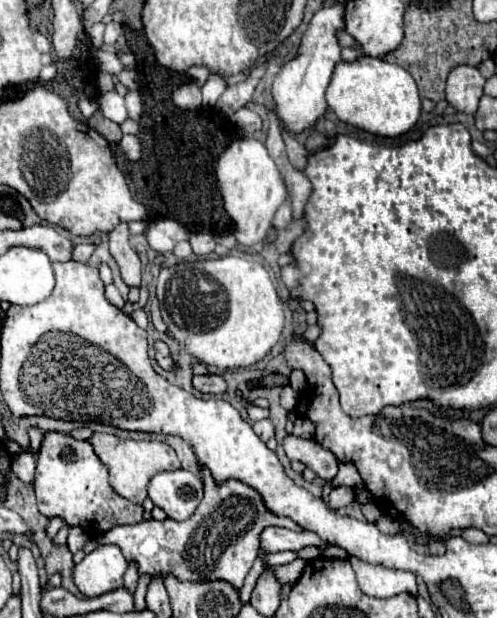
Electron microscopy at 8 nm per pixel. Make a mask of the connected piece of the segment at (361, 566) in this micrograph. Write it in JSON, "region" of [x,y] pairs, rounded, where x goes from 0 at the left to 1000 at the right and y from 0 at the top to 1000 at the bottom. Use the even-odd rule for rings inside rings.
{"region":[[[704,900],[704,913],[720,932],[724,955],[753,968],[785,968],[793,961],[819,958],[839,963],[837,930],[825,924],[801,924],[775,916],[748,916],[732,906]]]}

